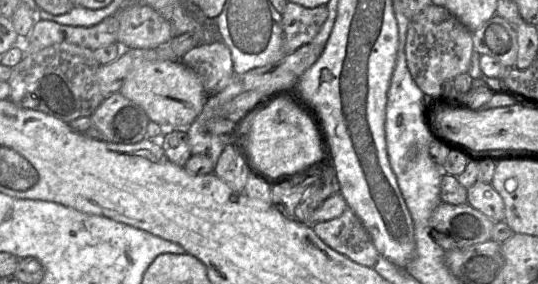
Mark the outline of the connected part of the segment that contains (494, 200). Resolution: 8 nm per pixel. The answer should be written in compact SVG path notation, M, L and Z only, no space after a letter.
M476 182L467 189L467 204L494 222L504 221L504 203L497 191L488 183Z

